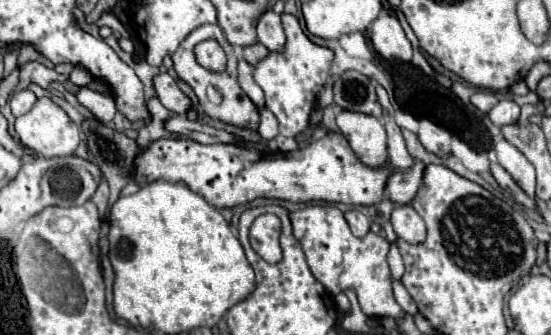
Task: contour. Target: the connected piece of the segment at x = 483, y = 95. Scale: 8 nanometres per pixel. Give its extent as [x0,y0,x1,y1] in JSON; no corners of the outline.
[471,90,499,112]

